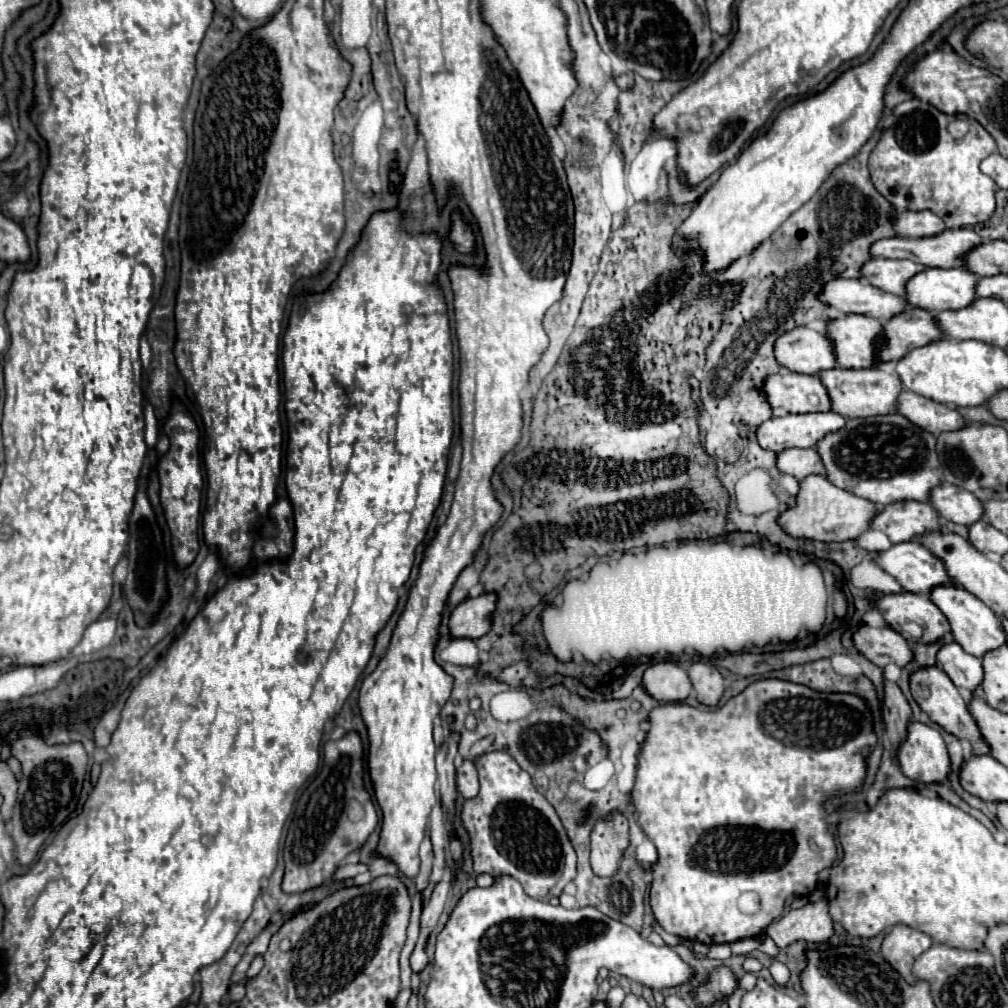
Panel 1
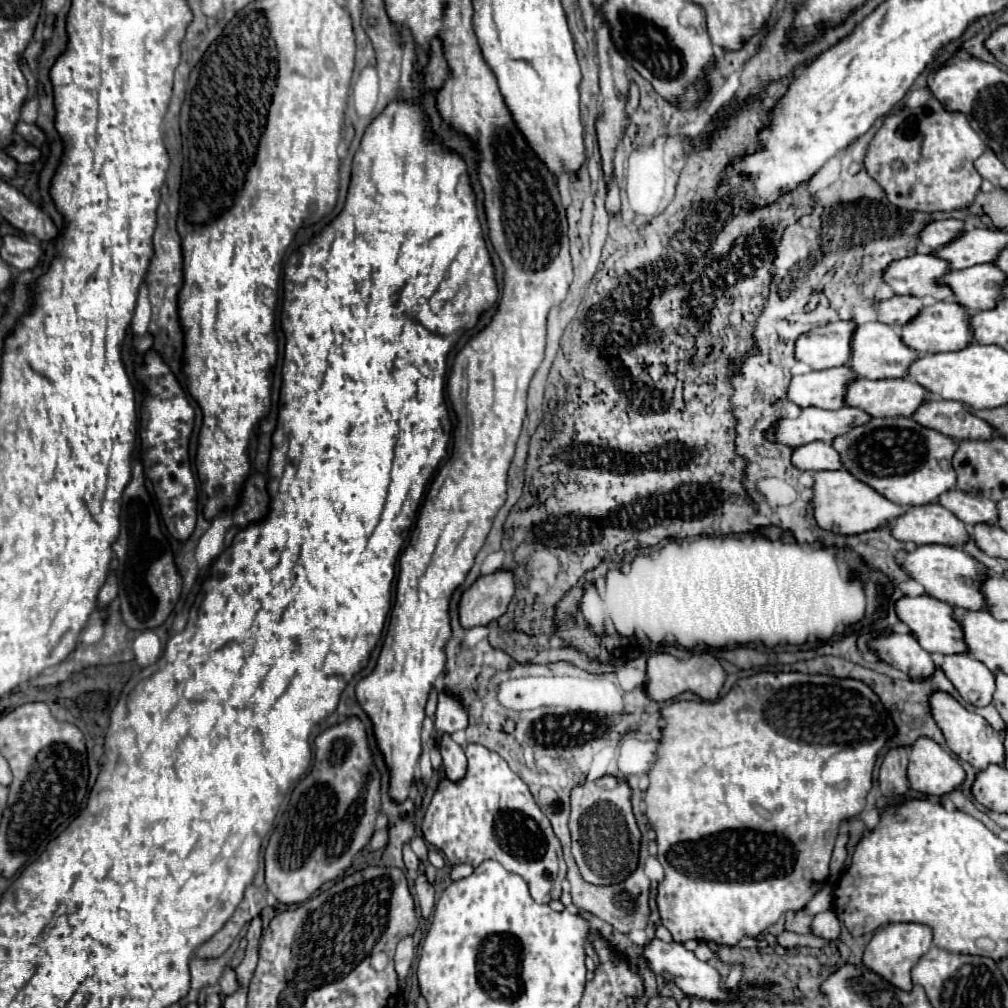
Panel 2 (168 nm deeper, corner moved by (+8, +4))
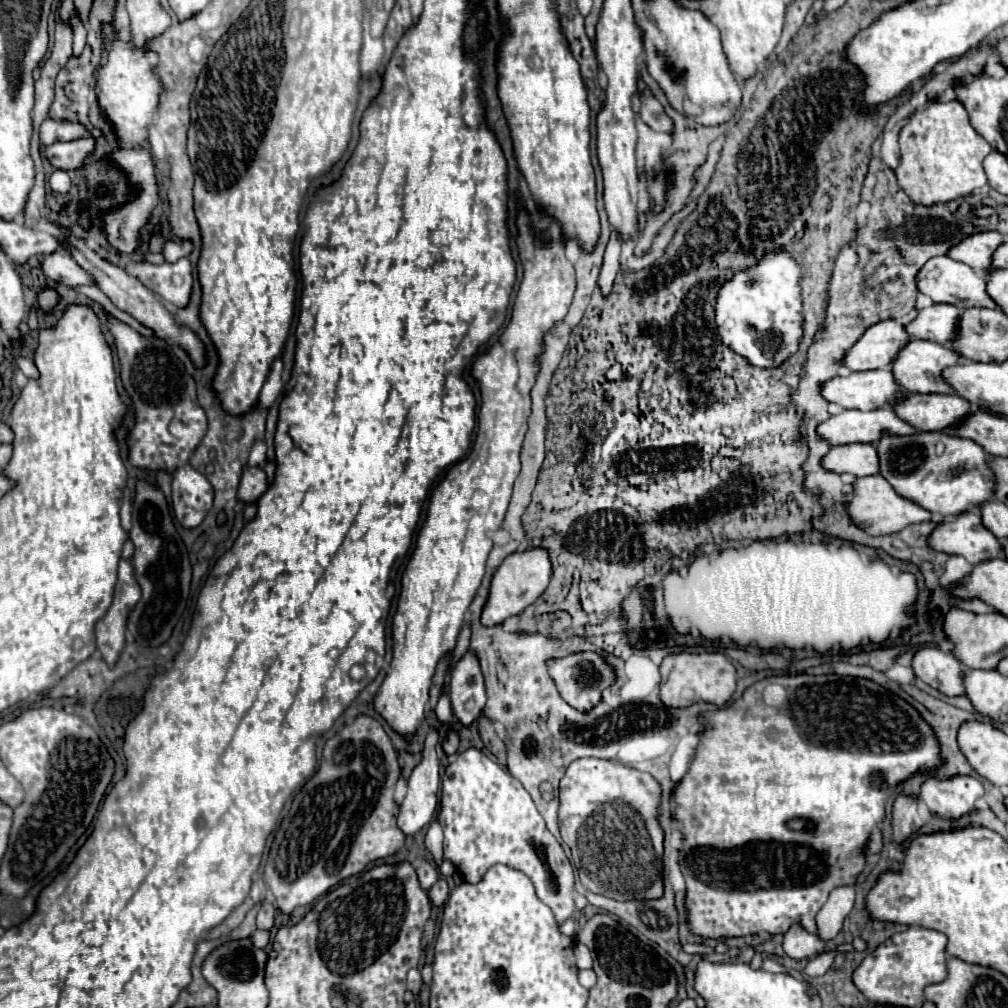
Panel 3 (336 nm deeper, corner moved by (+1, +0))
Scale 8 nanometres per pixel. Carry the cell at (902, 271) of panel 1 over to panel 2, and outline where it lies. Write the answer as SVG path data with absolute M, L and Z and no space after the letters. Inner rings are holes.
M914 254L888 264L888 268L884 268L884 282L896 294L910 294L918 298L934 296L936 300L948 300L952 296L950 288L936 284L936 278L948 270L948 264L932 254Z

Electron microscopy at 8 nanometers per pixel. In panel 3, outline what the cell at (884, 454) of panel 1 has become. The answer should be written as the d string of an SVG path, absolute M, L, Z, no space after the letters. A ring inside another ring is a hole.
M915 432L911 436L883 436L875 446L881 460L881 476L885 476L901 496L929 512L959 516L969 508L981 506L995 492L995 474L989 468L989 456L969 438L947 434L945 440L941 432ZM939 440L945 442L941 456L935 452Z

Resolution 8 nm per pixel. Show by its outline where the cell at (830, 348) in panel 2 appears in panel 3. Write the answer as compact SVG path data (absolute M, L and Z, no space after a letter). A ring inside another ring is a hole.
M885 320L871 326L859 342L843 358L843 366L849 370L875 370L887 368L895 362L899 348L911 340L911 334L901 322Z

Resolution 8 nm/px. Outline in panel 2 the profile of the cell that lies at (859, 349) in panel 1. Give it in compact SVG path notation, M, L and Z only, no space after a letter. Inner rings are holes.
M866 322L858 324L856 330L852 332L852 356L848 360L848 368L852 368L858 376L862 378L900 378L908 374L910 362L916 360L916 352L904 346L900 328L882 324L882 322Z

